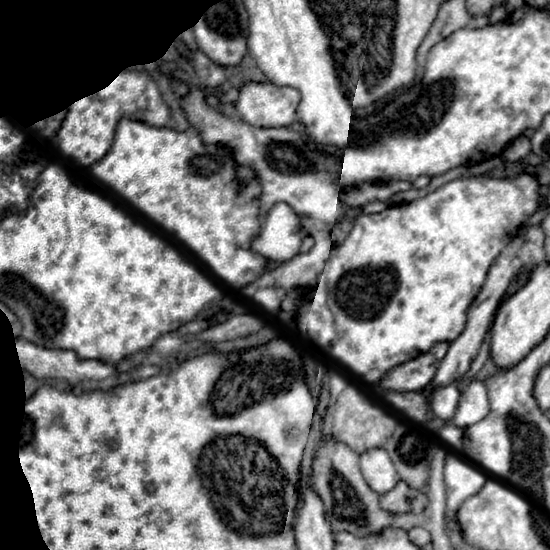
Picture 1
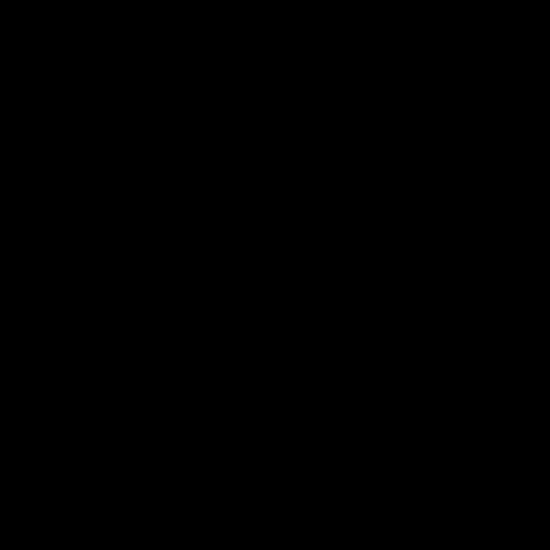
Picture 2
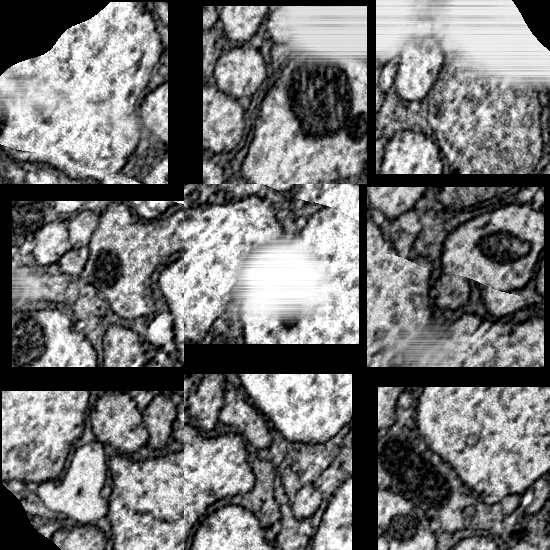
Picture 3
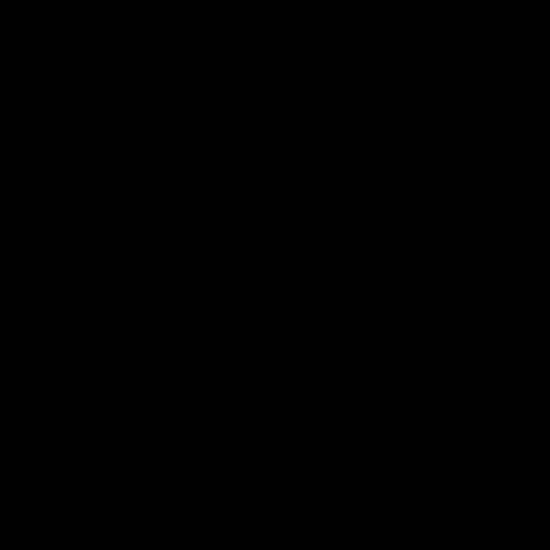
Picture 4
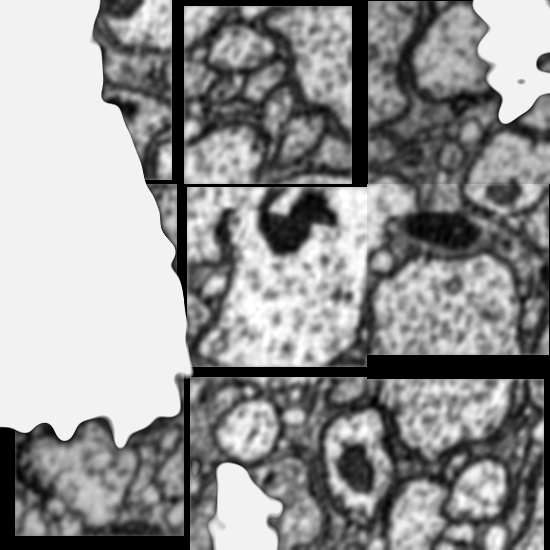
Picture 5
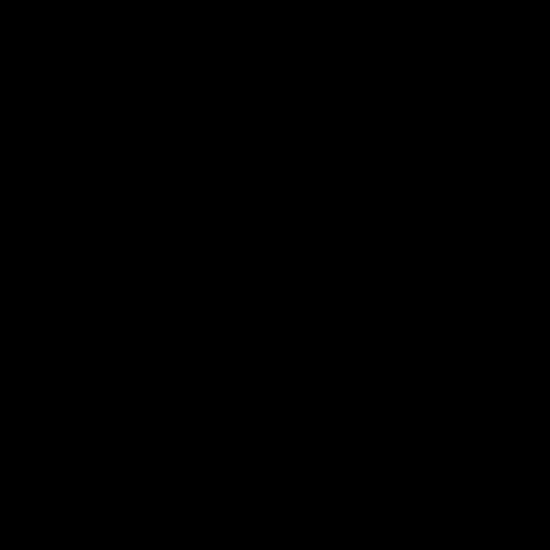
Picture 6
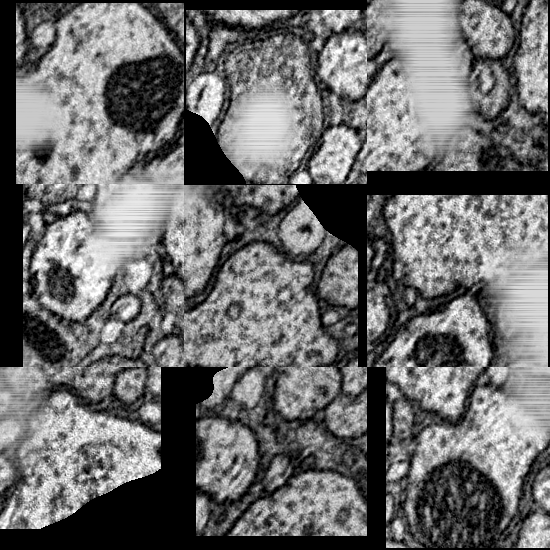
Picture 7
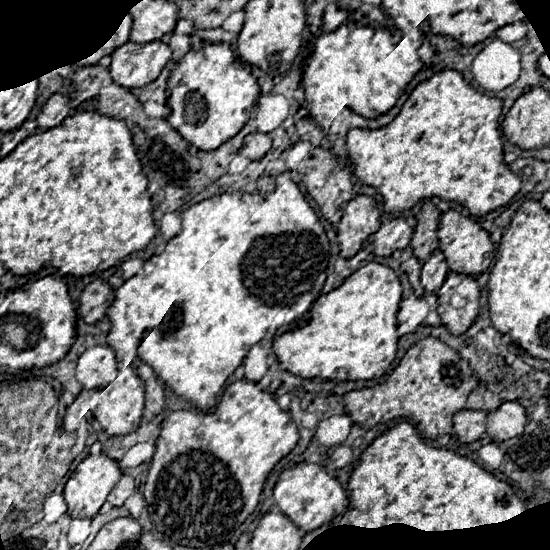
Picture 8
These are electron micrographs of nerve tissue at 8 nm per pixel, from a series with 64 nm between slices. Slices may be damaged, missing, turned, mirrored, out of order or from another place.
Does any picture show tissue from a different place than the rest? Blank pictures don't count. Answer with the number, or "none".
1

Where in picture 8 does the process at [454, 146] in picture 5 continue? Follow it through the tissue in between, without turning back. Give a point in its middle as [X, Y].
[255, 146]

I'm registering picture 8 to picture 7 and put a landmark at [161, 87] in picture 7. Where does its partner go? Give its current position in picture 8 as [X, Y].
[300, 265]

